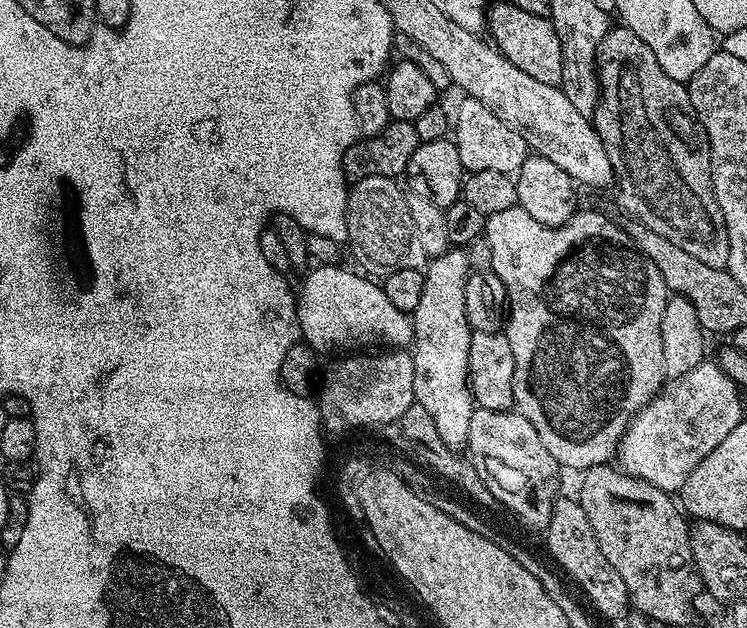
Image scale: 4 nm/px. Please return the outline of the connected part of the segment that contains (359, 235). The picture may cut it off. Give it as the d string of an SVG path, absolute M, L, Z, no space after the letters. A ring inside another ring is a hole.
M375 176L355 181L348 189L348 224L347 243L352 244L352 252L368 274L380 272L387 274L394 270L423 269L426 257L422 242L414 230L414 218L410 218L408 201L405 193L391 176Z

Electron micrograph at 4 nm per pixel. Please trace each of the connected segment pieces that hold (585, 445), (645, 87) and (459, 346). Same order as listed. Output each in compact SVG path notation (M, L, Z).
M519 206L510 210L498 210L498 214L487 217L483 238L488 240L491 251L492 266L490 271L498 274L502 286L506 286L508 295L508 311L506 313L506 335L510 342L510 350L514 350L514 405L515 411L521 412L538 430L538 438L550 450L550 458L556 460L561 469L580 468L587 470L607 464L613 459L616 449L628 423L635 418L636 413L651 402L656 393L663 389L666 383L664 363L662 362L662 310L666 310L666 302L670 295L666 282L650 258L641 254L627 234L621 235L622 228L612 220L607 220L600 212L584 212L577 210L562 226L542 226L542 222L534 222L526 210Z
M623 26L609 27L608 33L604 35L604 39L598 45L596 67L600 81L600 100L597 102L596 110L592 113L590 119L596 125L596 133L606 150L606 158L610 158L617 202L629 212L627 215L631 219L637 220L640 224L645 224L657 234L662 234L667 241L674 242L679 249L686 250L691 257L698 258L699 261L704 262L707 266L727 269L730 248L726 238L726 226L722 218L722 210L718 206L716 195L714 194L712 151L710 150L710 142L704 133L702 122L694 114L694 110L690 106L690 94L687 87L681 81L670 78L670 74L666 74L666 70L662 70L662 66L658 66L658 58L654 58L654 50L650 50L650 46L646 46L646 42L642 42L642 38L638 38L638 34L634 34L634 30Z
M452 246L440 256L431 257L423 269L422 299L410 313L415 403L430 410L430 418L434 418L442 442L454 450L467 445L470 414L474 407L472 390L468 386L468 354L473 333L466 318L466 278L469 271L468 253L463 247Z

